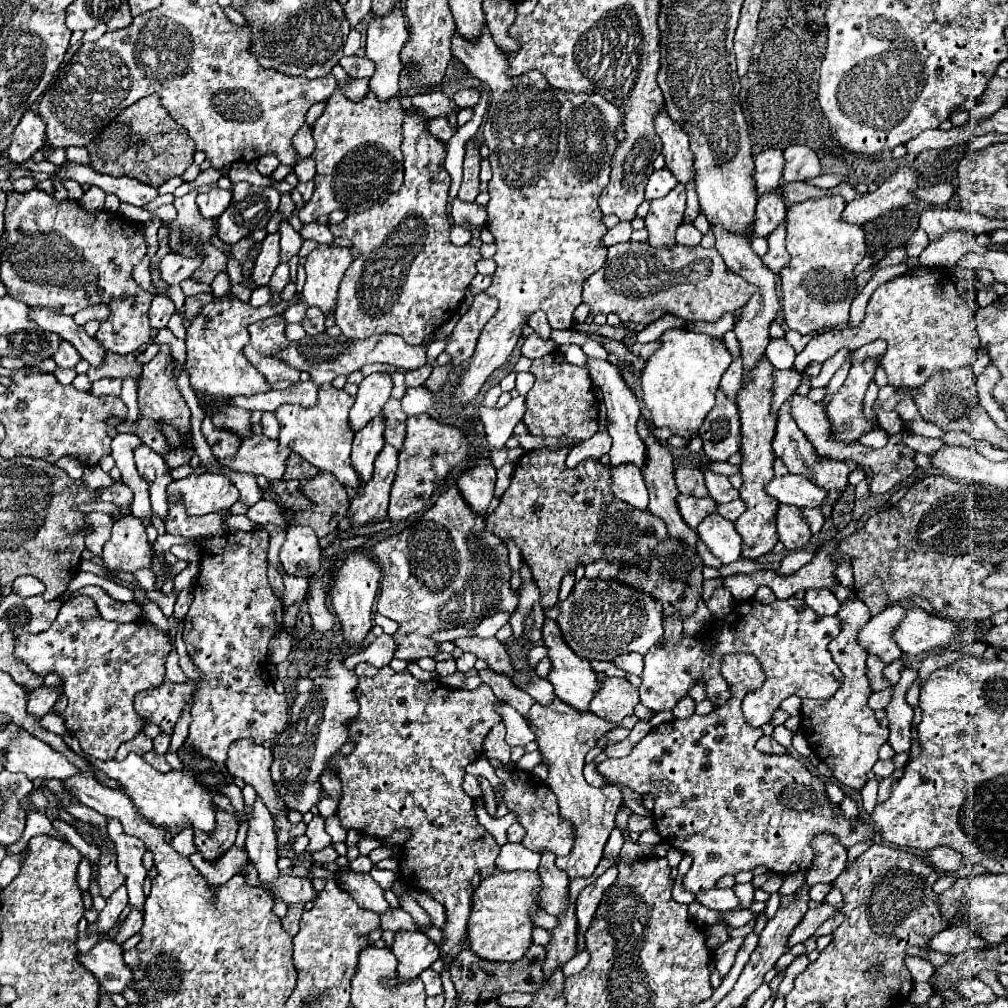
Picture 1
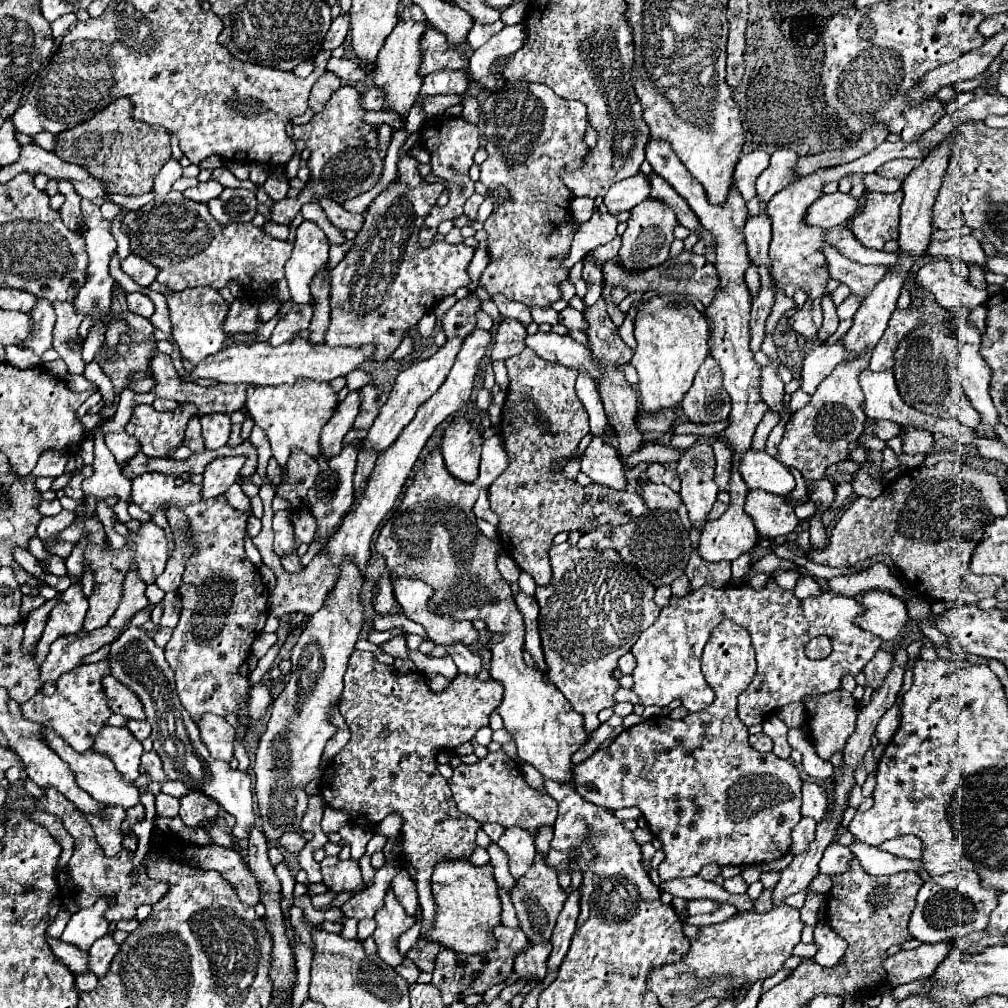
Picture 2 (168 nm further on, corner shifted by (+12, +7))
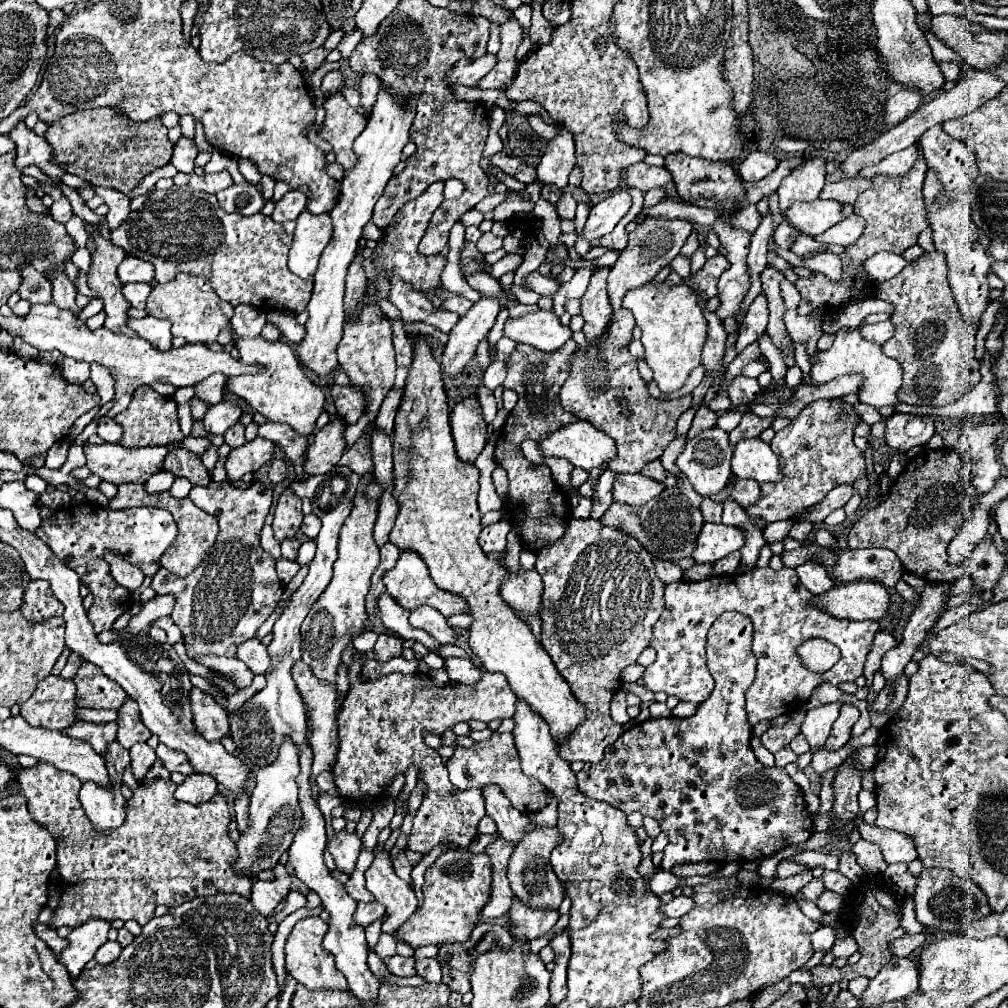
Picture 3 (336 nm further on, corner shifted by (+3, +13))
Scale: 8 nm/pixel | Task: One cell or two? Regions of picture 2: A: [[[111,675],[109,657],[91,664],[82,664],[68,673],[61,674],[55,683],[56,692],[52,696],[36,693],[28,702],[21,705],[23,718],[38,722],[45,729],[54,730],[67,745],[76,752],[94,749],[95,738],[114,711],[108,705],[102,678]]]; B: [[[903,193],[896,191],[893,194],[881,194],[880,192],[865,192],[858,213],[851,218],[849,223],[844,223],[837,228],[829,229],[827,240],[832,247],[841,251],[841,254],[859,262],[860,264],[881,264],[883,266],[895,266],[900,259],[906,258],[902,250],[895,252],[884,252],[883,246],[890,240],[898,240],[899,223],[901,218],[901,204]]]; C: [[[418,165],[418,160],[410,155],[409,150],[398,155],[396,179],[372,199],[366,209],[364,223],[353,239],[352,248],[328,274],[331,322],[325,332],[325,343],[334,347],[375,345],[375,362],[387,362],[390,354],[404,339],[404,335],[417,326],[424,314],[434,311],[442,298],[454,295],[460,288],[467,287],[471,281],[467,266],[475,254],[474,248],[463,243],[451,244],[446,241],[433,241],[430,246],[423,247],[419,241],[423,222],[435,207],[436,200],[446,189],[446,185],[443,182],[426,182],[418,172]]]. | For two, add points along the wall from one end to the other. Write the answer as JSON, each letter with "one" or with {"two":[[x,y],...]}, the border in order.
{"A":"one","B":{"two":[[848,224],[851,233],[863,245],[881,250]]},"C":"one"}

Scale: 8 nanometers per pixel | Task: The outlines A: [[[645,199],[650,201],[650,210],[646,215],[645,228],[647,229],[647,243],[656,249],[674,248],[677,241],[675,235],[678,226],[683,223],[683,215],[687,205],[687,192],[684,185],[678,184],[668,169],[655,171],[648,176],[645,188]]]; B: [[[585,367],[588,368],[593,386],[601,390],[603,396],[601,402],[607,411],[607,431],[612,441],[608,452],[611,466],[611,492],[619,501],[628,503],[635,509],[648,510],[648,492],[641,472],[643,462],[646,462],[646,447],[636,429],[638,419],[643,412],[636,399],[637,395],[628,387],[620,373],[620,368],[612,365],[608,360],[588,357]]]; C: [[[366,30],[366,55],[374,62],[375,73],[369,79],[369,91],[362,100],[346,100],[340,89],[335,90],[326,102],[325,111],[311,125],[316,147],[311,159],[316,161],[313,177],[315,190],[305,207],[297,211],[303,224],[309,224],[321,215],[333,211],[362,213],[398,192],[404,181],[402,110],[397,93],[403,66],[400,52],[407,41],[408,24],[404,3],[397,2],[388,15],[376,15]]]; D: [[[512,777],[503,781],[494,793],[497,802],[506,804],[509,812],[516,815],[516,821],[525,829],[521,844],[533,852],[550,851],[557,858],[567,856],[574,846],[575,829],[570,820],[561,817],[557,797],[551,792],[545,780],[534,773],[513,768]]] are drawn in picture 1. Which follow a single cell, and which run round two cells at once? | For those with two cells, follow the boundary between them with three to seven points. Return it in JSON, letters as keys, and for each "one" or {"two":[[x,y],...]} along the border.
{"A":{"two":[[677,184],[664,196],[659,196],[650,202]]},"B":{"two":[[611,466],[631,462],[640,468]]},"C":{"two":[[369,90],[384,100],[391,96],[396,96]]},"D":"one"}

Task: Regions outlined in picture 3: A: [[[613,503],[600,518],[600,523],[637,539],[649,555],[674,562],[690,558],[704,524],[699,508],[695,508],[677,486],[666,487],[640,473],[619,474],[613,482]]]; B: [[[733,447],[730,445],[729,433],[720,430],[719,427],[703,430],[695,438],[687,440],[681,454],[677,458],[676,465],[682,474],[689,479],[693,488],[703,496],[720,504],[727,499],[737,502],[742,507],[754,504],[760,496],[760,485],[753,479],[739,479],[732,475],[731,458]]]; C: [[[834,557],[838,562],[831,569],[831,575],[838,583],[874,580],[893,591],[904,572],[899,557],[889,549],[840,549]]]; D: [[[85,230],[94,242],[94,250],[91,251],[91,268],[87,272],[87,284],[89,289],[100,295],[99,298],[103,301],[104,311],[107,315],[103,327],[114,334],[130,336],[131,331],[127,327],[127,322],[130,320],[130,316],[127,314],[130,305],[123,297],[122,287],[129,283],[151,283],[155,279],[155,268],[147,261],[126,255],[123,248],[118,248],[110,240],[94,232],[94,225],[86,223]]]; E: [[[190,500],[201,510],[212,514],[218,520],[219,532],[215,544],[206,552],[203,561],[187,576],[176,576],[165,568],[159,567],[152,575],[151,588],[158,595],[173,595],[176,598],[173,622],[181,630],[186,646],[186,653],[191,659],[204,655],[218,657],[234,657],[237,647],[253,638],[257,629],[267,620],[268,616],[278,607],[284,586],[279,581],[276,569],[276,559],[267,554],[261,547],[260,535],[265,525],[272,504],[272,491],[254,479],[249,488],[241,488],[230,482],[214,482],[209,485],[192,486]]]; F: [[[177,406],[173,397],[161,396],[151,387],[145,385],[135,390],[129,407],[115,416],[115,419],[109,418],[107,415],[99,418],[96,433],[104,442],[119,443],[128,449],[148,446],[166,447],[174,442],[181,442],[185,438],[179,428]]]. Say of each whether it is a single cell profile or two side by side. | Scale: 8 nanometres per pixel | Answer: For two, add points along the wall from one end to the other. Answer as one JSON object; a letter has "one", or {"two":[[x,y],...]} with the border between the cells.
{"A":{"two":[[665,486],[661,493],[640,505],[613,501]]},"B":{"two":[[733,476],[721,490],[708,497]]},"C":"one","D":{"two":[[125,254],[116,267],[116,275],[123,284]]},"E":"one","F":{"two":[[113,419],[122,429],[118,442]]}}

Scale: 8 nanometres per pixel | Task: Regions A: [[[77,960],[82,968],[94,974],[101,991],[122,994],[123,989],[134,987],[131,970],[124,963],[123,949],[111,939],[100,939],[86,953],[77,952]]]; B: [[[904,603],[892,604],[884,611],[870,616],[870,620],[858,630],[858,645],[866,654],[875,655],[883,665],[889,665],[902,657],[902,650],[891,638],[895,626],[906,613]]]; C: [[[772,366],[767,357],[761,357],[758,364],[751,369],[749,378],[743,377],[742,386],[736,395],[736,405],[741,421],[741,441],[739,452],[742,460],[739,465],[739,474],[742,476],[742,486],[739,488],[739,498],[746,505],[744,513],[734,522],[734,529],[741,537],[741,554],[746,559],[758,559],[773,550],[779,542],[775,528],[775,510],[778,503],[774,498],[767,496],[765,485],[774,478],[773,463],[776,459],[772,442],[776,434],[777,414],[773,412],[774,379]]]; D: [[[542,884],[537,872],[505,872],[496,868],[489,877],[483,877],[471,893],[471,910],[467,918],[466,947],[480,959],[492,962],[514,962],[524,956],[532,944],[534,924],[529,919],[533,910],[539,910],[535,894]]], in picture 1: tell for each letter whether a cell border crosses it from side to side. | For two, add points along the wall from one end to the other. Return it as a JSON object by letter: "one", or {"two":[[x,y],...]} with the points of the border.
{"A":"one","B":"one","C":"one","D":"one"}

